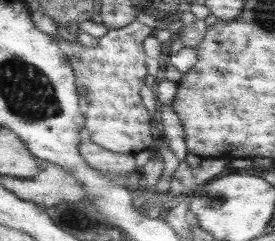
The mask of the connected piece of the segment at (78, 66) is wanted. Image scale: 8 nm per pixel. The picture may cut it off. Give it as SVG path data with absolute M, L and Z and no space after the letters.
M134 20L122 28L108 29L92 47L63 39L58 32L52 35L72 66L75 82L86 92L84 98L77 102L83 117L84 135L89 142L103 150L134 156L155 147L155 138L150 134L150 114L142 105L139 95L146 76L143 40L152 32L153 28Z

